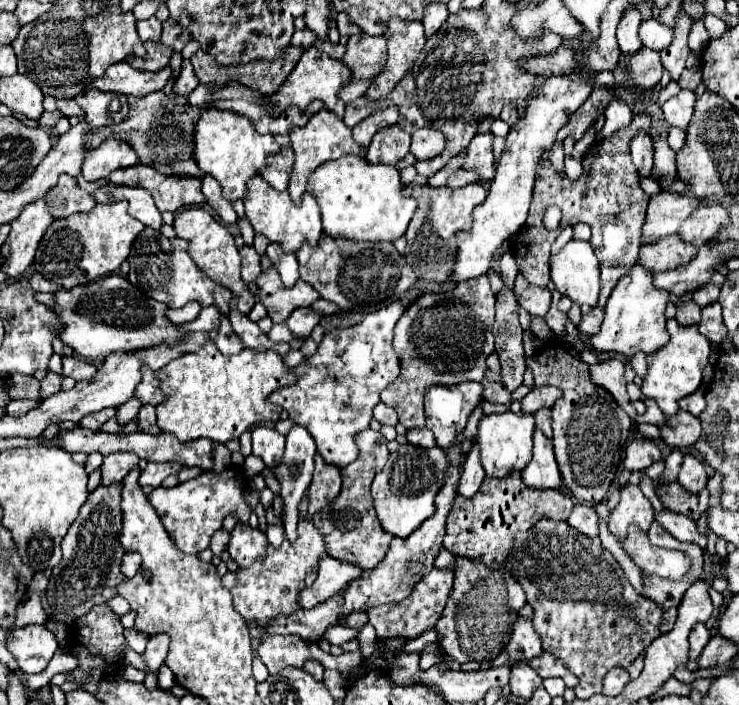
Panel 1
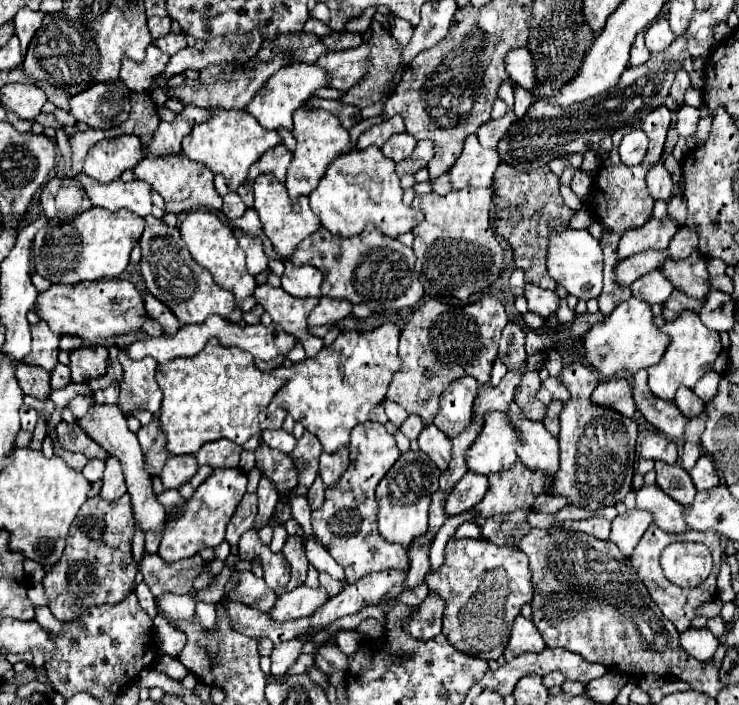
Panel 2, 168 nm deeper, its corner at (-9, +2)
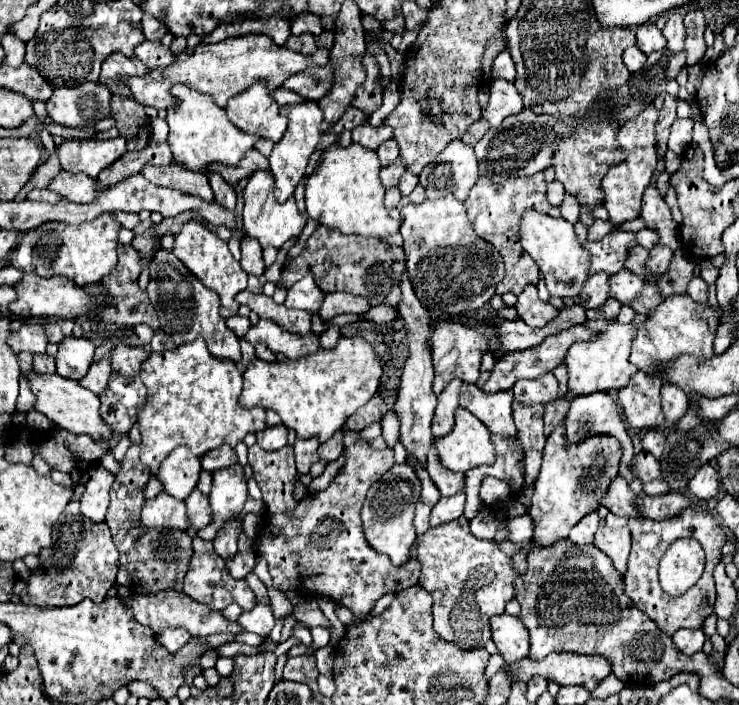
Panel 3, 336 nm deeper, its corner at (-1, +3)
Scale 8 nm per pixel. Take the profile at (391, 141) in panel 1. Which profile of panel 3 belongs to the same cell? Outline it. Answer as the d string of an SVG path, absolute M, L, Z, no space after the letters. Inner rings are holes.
M391 138L387 142L383 142L379 148L377 148L377 156L381 160L381 166L387 166L387 164L393 164L397 158L399 158L399 146L397 142Z

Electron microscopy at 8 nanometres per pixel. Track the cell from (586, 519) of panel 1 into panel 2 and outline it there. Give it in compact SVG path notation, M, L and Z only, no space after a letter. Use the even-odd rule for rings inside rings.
M593 515L589 519L581 519L581 521L567 521L567 523L563 523L563 527L589 533L597 539L609 539L609 531L611 531L611 523L599 515Z

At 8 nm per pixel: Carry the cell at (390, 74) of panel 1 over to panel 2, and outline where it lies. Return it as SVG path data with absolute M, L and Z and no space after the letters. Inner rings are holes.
M371 21L373 27L373 37L371 37L371 65L367 69L367 75L359 85L349 89L343 95L343 103L355 105L359 109L369 107L379 103L385 95L387 89L393 83L393 77L399 67L403 67L403 51L405 45L401 45L393 33L391 27L385 29L381 23Z

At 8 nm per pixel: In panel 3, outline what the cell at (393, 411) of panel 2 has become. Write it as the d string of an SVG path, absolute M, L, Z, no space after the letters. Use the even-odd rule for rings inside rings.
M393 412L385 414L385 418L381 422L381 428L383 428L383 438L387 442L387 448L393 450L397 440L399 440L399 420L397 420L397 416Z

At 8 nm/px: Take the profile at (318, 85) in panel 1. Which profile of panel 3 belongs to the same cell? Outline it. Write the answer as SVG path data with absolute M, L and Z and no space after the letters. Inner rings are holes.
M257 82L239 96L233 96L225 106L227 118L243 132L251 132L259 138L279 142L287 128L287 118L279 114L279 106L273 100L273 92Z

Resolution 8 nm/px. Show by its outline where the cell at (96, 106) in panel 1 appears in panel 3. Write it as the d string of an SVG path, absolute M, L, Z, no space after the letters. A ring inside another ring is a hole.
M85 82L73 88L55 88L51 100L45 102L49 120L61 126L83 128L93 126L109 116L111 90L97 82Z

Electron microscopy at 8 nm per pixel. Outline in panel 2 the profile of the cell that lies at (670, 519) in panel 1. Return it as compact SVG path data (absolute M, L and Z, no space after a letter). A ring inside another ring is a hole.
M645 485L637 491L637 507L653 513L655 525L667 533L685 533L691 529L685 521L685 507L667 497L657 485Z

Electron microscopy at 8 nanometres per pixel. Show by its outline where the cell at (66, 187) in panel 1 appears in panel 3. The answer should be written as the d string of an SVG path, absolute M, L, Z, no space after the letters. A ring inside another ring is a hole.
M43 188L43 190L31 190L31 192L27 194L27 200L43 200L43 202L51 202L51 204L55 204L55 202L61 200L61 196L57 196L55 192Z

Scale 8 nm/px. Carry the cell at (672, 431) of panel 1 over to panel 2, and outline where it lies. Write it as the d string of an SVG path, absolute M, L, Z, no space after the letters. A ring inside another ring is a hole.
M635 373L635 387L633 387L633 397L637 403L637 409L643 413L643 417L655 425L659 431L663 431L669 439L679 439L685 433L685 425L689 417L685 417L679 407L671 401L655 399L645 383L645 375Z

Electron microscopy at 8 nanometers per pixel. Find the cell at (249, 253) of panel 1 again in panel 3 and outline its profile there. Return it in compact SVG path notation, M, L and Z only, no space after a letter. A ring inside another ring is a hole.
M247 238L241 244L241 266L253 276L261 276L265 272L265 262L261 256L261 246L255 238Z

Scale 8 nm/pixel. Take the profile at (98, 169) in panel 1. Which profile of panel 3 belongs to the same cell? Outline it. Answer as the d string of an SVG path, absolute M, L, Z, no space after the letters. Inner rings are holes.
M121 136L113 140L63 140L57 148L57 156L63 170L97 178L103 168L127 152L125 144Z

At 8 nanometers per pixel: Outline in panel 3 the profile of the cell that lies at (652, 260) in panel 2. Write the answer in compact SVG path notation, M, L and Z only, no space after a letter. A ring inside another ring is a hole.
M599 272L595 276L587 278L587 284L583 284L583 292L579 294L579 304L583 308L599 308L609 296L609 276L605 272Z

